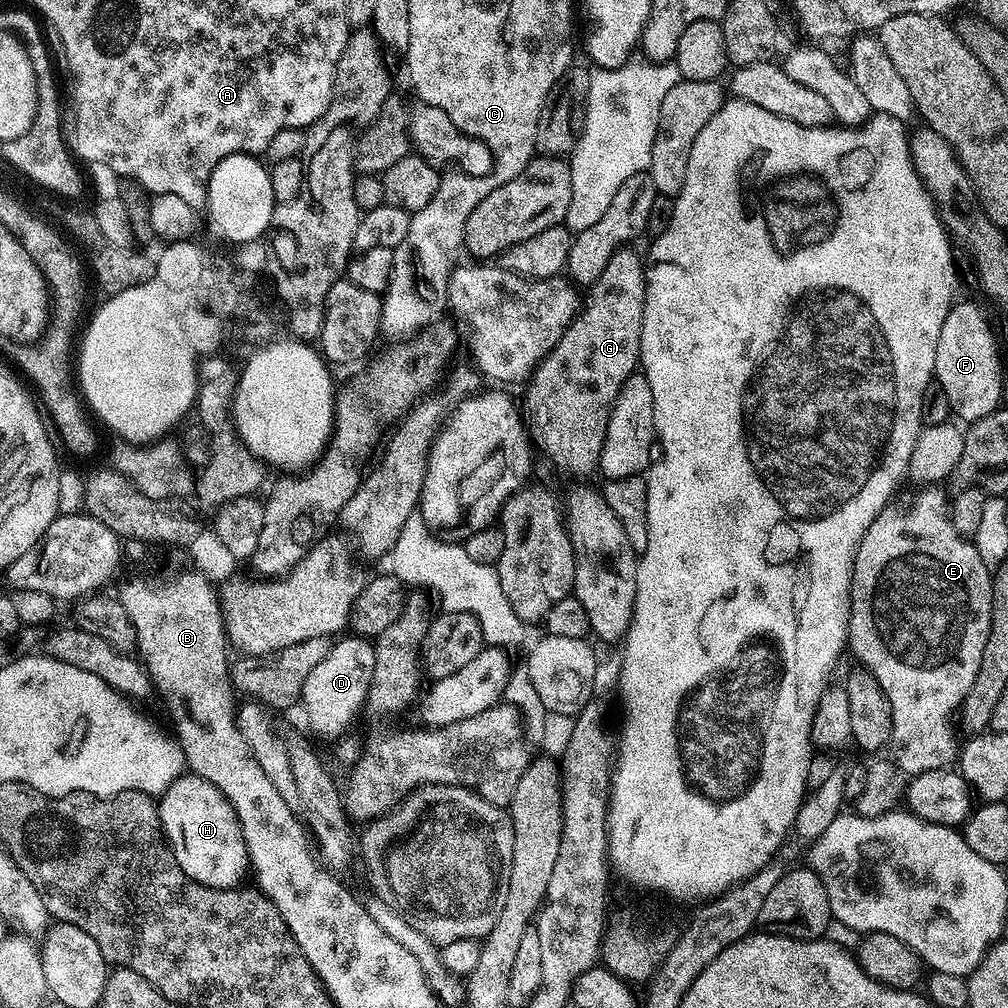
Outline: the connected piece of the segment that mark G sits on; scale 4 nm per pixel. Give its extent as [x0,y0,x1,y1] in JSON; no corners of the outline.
[522,246,646,472]

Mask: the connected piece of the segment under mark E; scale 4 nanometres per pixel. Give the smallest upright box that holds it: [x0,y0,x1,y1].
[848,486,992,777]

